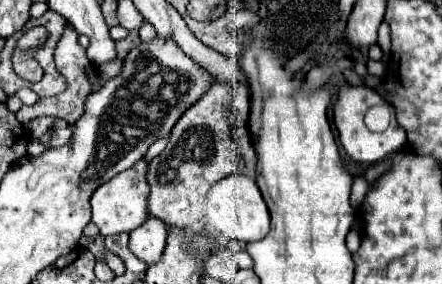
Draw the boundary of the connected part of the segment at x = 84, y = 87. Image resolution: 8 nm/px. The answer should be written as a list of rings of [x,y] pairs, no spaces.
[[[67,25],[67,29],[65,29],[61,41],[57,43],[57,49],[55,49],[55,65],[59,67],[59,73],[65,77],[67,89],[61,91],[61,93],[55,95],[55,97],[41,97],[35,105],[23,105],[23,107],[17,111],[19,123],[25,125],[25,123],[29,123],[31,119],[43,117],[43,115],[61,117],[61,119],[65,119],[67,123],[73,123],[73,121],[77,121],[77,117],[83,113],[85,97],[101,87],[101,79],[99,79],[99,75],[97,75],[97,67],[95,67],[91,61],[87,61],[85,51],[83,51],[83,49],[79,47],[79,43],[77,43],[77,31],[75,31],[71,25]]]

